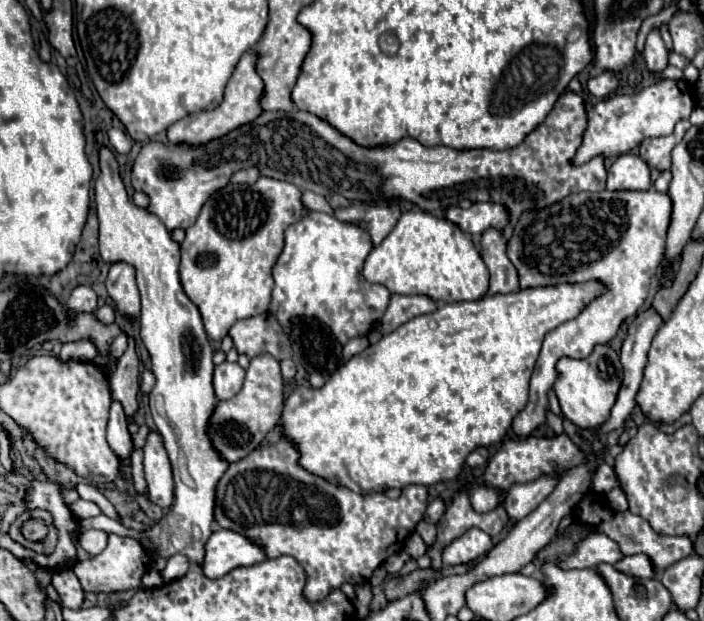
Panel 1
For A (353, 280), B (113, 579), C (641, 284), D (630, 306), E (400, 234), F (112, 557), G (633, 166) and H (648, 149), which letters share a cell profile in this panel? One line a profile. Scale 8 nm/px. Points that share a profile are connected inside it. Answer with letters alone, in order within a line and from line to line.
A
B F
C D
E
G
H

